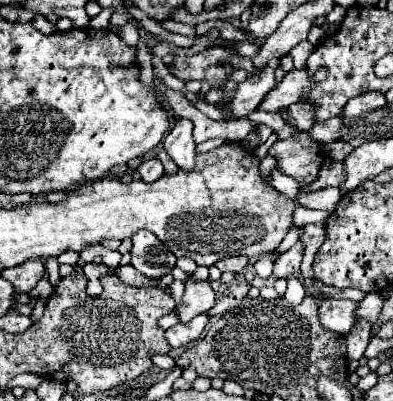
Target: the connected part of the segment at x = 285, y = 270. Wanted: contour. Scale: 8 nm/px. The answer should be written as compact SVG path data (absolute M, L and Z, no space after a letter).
M295 243L289 251L285 251L283 255L279 255L279 259L275 261L275 269L273 275L277 275L279 279L289 279L295 273L299 273L299 265L303 259L303 243Z

